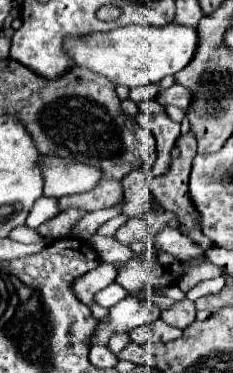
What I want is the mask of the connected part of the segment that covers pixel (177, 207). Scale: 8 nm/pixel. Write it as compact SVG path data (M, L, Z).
M188 132L186 136L180 138L180 158L170 166L170 172L164 174L164 176L158 176L158 178L152 178L150 180L150 190L152 194L156 196L156 200L160 202L160 206L168 212L174 212L176 218L180 218L180 234L188 236L194 244L198 244L200 248L208 250L212 246L212 242L200 232L200 226L198 226L198 212L194 210L192 202L190 202L190 196L188 196L188 174L190 174L190 168L192 168L192 158L196 156L196 138Z

